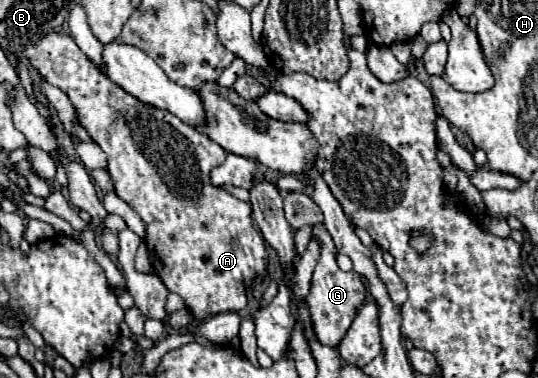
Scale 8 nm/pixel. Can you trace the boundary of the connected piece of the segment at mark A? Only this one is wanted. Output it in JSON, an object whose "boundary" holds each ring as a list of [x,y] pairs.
{"boundary":[[[50,33],[38,43],[26,45],[22,55],[50,85],[60,87],[70,97],[80,125],[108,155],[108,173],[116,195],[124,199],[146,223],[144,241],[150,251],[154,273],[172,293],[178,293],[186,301],[194,321],[200,323],[216,313],[244,309],[248,303],[246,285],[254,281],[262,283],[267,275],[266,247],[262,233],[252,223],[250,203],[236,199],[226,189],[208,181],[208,173],[224,161],[226,151],[196,127],[184,125],[172,113],[144,105],[128,95],[86,59],[70,35]]]}

